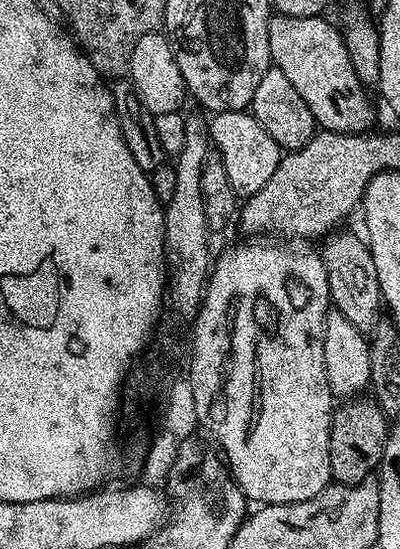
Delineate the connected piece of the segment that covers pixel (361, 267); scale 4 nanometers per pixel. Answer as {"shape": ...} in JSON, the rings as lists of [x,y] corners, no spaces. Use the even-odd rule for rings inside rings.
{"shape":[[[337,230],[323,240],[324,247],[319,248],[322,261],[326,265],[326,281],[328,282],[328,298],[331,306],[350,325],[359,331],[371,332],[381,318],[382,300],[380,297],[380,282],[378,269],[374,269],[374,257],[367,242],[348,231]],[[337,234],[337,235],[336,235]],[[380,310],[380,311],[379,311]],[[380,315],[380,316],[379,316]]]}

